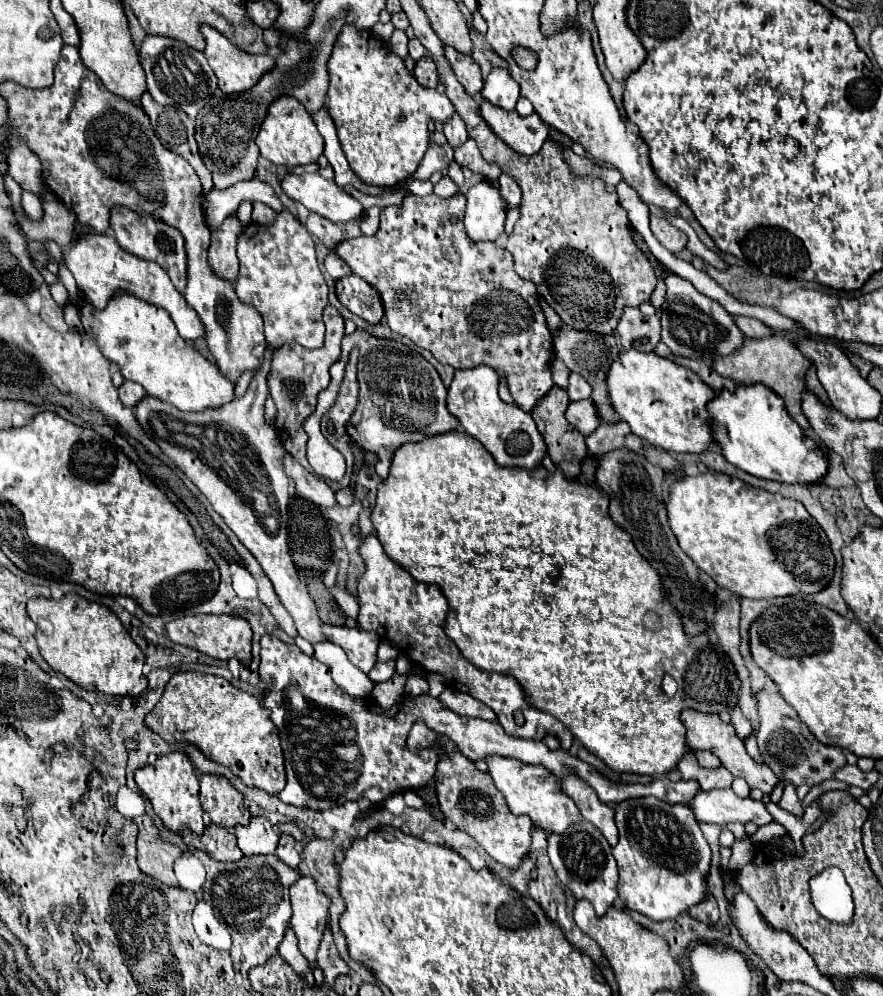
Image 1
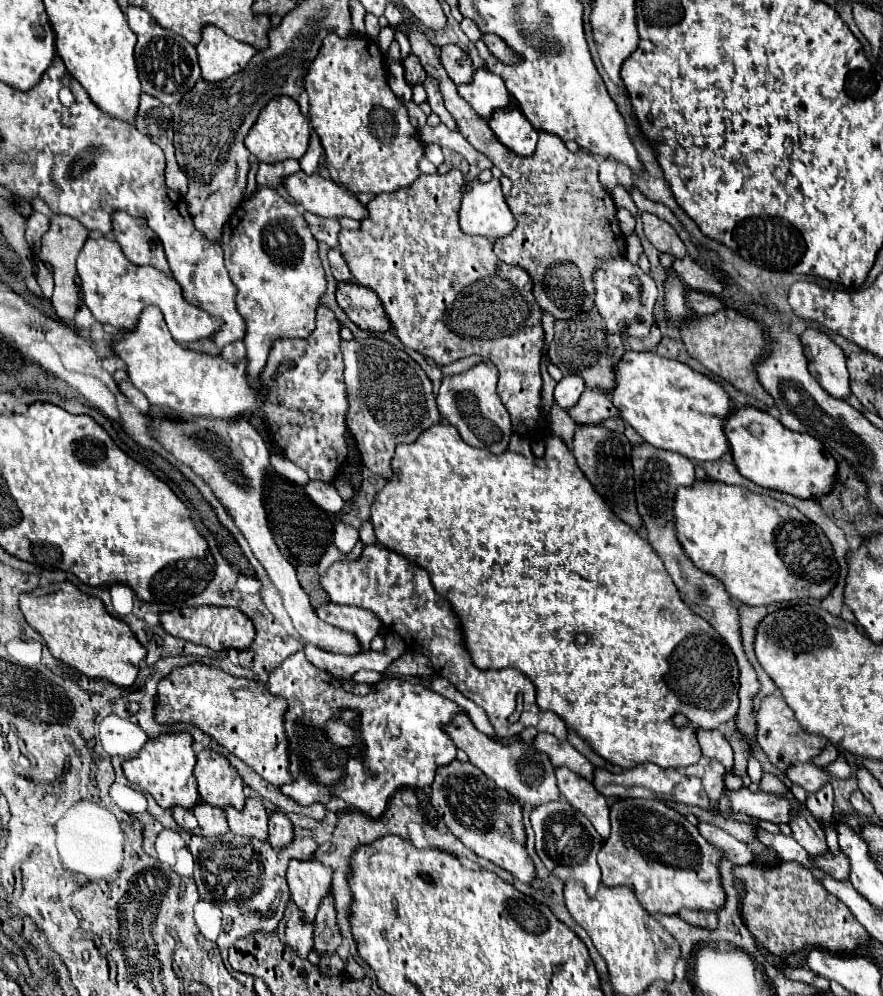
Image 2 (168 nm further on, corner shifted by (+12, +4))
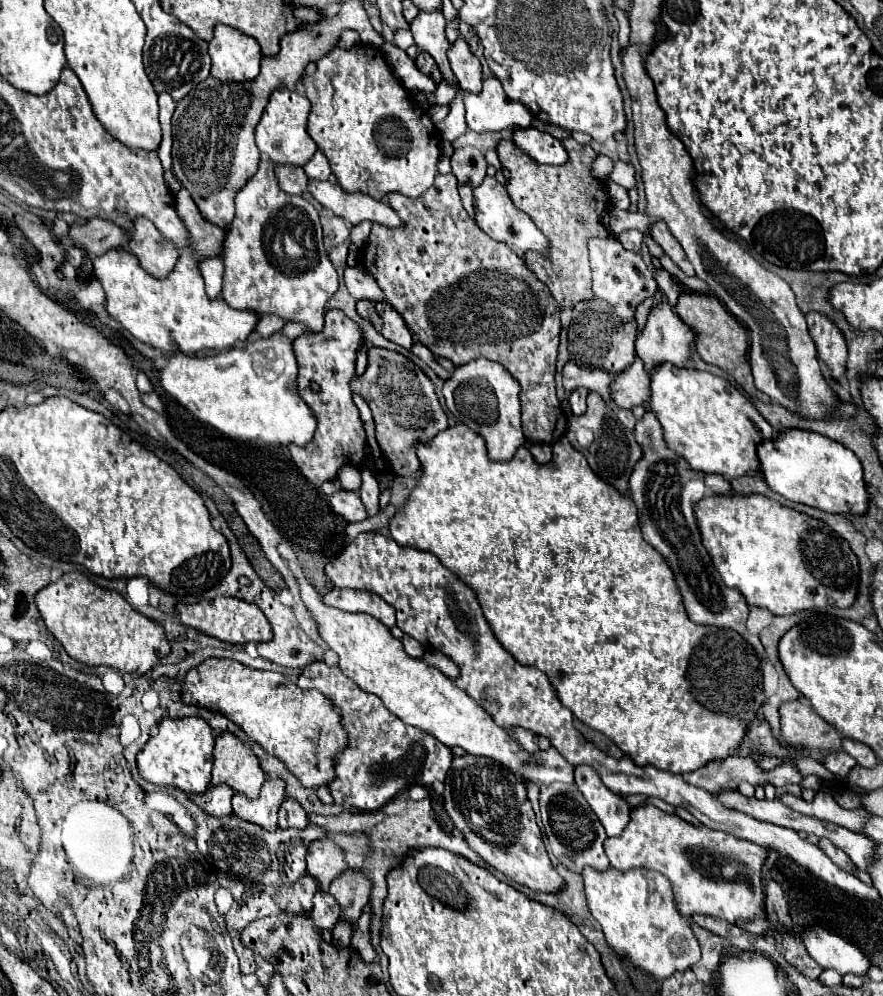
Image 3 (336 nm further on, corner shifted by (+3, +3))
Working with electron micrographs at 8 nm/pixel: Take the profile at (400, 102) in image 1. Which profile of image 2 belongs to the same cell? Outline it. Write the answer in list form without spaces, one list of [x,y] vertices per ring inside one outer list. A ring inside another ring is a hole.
[[[328,34],[322,40],[318,56],[312,60],[308,68],[304,88],[308,92],[310,104],[310,126],[322,142],[326,168],[330,170],[330,178],[334,182],[346,186],[346,190],[350,190],[352,194],[382,194],[410,186],[420,176],[418,164],[424,158],[424,146],[420,142],[418,130],[412,126],[408,118],[404,102],[398,100],[388,86],[384,58],[374,40],[370,40],[368,36],[338,38],[336,34]]]

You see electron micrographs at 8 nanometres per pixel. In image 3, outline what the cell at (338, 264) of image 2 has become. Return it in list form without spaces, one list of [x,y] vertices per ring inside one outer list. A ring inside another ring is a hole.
[[[361,265],[345,269],[345,285],[347,285],[351,297],[355,297],[355,299],[383,301],[383,291],[379,289],[377,281]]]

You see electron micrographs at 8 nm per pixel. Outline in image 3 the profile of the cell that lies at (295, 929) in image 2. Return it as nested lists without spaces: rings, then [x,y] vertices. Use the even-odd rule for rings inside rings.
[[[323,891],[315,893],[313,909],[309,913],[301,913],[301,915],[307,915],[309,919],[313,919],[313,925],[317,927],[317,931],[331,929],[335,925],[335,921],[339,921],[339,917],[341,917],[339,907],[335,905],[335,899]]]

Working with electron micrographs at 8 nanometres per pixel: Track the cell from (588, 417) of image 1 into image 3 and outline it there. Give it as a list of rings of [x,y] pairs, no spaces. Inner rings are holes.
[[[637,357],[635,363],[619,373],[611,387],[611,401],[619,409],[633,409],[635,405],[645,405],[649,399],[649,375],[645,373],[643,361]]]

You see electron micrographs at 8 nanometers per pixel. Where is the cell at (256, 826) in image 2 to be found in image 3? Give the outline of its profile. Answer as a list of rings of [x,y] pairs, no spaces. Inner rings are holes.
[[[267,779],[257,799],[249,801],[241,793],[233,795],[233,813],[243,821],[261,825],[265,831],[277,829],[277,811],[285,801],[285,783],[279,779]]]

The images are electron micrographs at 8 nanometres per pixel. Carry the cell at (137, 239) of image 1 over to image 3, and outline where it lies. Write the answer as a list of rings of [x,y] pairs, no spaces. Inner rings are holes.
[[[137,217],[129,229],[129,251],[153,277],[165,277],[177,263],[177,249],[169,243],[147,217]]]

